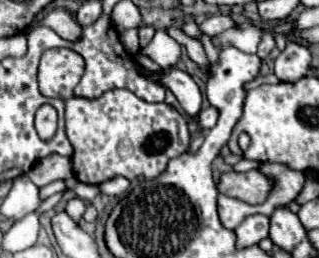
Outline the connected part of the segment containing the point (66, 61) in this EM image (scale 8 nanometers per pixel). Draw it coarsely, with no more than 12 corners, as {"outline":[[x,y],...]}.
{"outline":[[47,49],[39,63],[45,97],[73,95],[85,61],[73,49]]}

